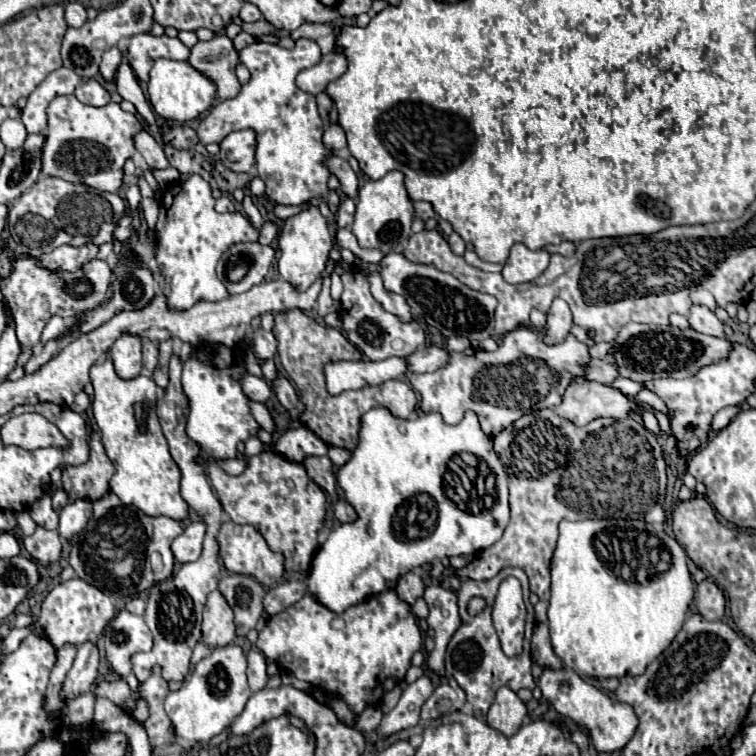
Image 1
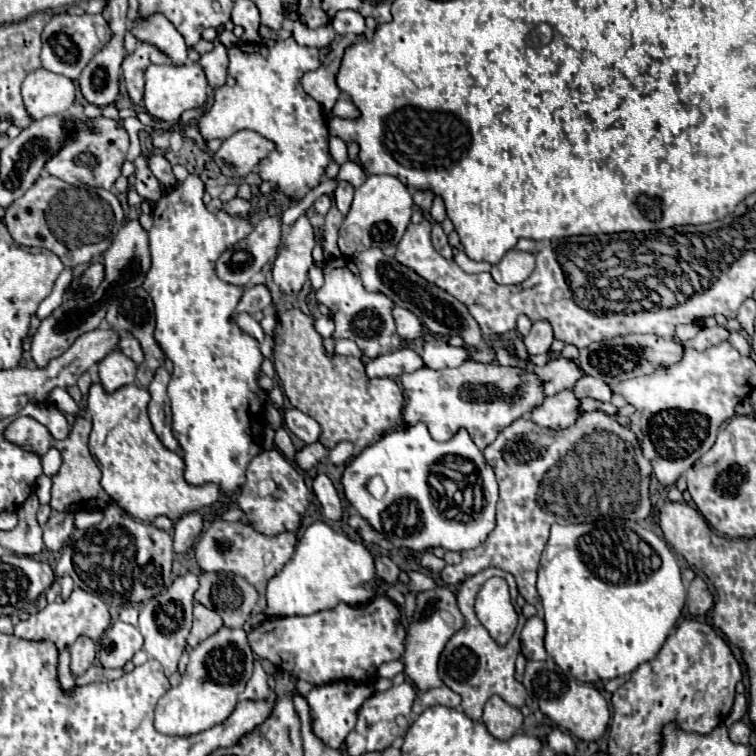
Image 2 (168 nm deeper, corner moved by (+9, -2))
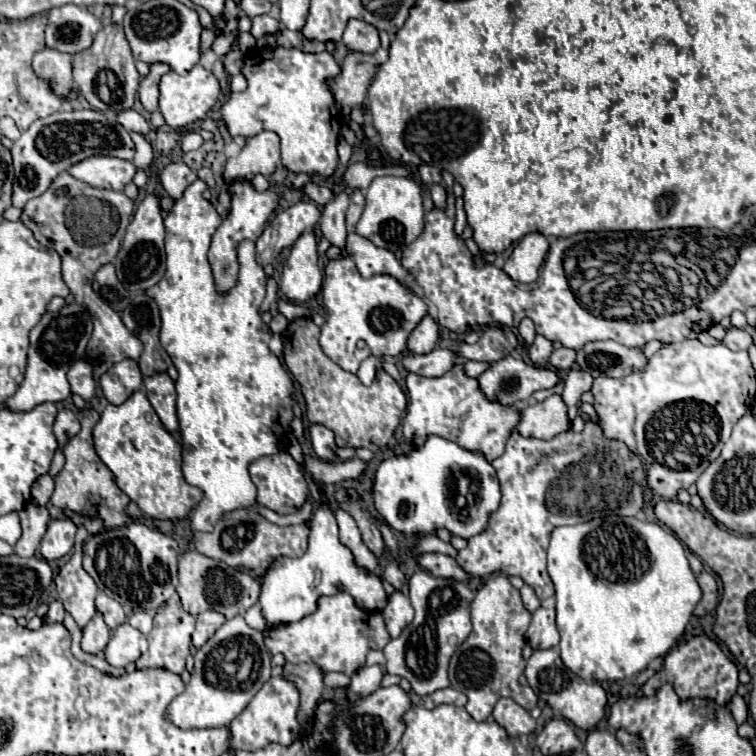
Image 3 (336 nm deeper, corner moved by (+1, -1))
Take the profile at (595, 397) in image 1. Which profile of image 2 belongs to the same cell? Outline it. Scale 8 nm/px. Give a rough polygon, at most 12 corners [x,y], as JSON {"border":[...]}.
{"border":[[570,389],[544,397],[530,421],[566,429],[578,419],[578,399]]}

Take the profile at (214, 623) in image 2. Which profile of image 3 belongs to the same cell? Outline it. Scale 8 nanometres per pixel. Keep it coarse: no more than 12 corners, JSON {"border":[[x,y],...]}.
{"border":[[206,610],[196,616],[192,644],[200,648],[224,622],[224,614]]}

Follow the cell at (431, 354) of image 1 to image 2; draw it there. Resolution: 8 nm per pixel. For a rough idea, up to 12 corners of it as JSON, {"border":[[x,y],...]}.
{"border":[[432,339],[422,349],[430,369],[458,367],[472,349]]}

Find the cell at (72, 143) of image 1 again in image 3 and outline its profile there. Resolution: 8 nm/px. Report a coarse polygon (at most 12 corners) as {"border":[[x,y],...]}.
{"border":[[96,154],[68,168],[96,188],[124,190],[132,160]]}

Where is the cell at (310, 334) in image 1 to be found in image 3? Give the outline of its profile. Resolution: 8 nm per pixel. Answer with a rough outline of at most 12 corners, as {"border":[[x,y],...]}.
{"border":[[292,320],[284,362],[308,420],[336,446],[382,450],[406,412],[386,372],[370,386],[322,352],[320,328]]}

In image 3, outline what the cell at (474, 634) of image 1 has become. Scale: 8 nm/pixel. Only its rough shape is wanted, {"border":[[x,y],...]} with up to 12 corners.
{"border":[[506,576],[486,580],[450,686],[486,720],[498,698],[536,706],[520,686],[530,612]]}

